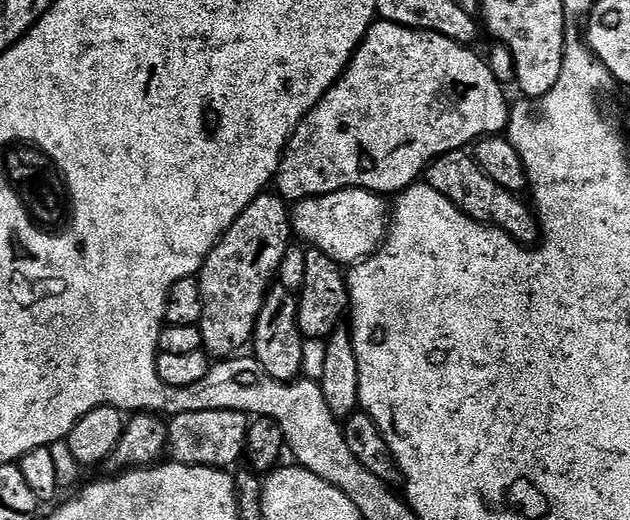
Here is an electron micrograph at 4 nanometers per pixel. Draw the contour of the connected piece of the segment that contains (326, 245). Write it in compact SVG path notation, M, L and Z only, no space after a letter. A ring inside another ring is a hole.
M347 188L346 190L338 190L334 194L322 194L295 201L290 208L292 231L299 239L301 236L305 240L305 242L303 241L305 245L326 254L336 264L355 266L378 252L390 231L390 204L389 201L384 200L387 199L379 192L371 192L361 188Z

